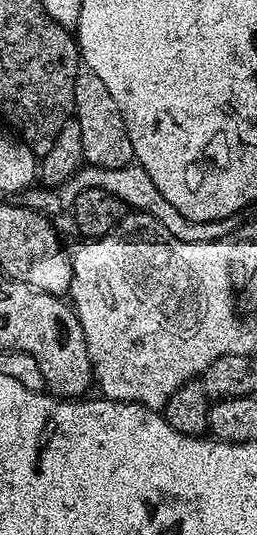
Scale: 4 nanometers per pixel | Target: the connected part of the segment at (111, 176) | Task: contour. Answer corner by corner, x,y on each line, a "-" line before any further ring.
131,163
122,168
102,168
95,165
84,165
78,170
74,177
67,182
64,188
49,189
46,187
32,187
23,192
22,201
27,208
35,209
38,212
46,213
48,209
60,209
64,205
64,199
69,200
80,190
96,189
106,191
109,194
116,196
122,201
127,208
137,212
144,212
152,215
158,222
164,224
172,235
178,239
183,239
185,242
214,242
225,240
232,234
240,225
241,216
234,214
225,217
220,221
192,221
186,216
181,215
176,207
168,199
161,195
158,185
154,184
148,173
144,171
140,163

